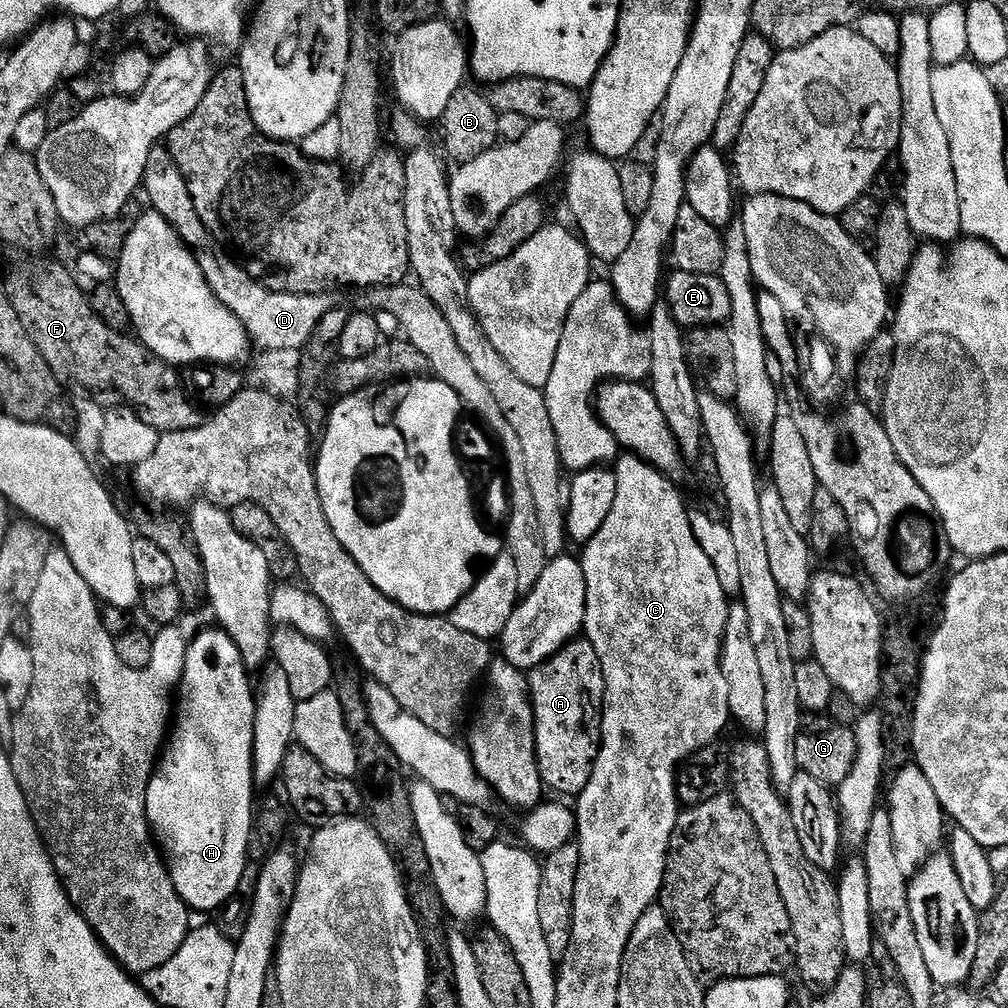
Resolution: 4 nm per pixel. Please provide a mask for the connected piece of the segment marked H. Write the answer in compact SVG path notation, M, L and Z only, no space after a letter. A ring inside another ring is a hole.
M213 627L209 632L191 637L170 739L146 790L146 818L164 863L168 865L174 890L178 890L189 910L209 914L223 909L228 903L238 890L242 874L250 863L248 843L252 840L252 828L254 832L252 743L256 713L254 684L248 681L250 669L244 665L243 656L231 637L219 627Z

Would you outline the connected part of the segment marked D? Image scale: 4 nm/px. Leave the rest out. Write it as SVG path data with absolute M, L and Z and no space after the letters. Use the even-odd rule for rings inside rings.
M157 146L150 150L142 188L143 191L148 191L148 200L152 203L149 205L175 226L184 243L195 252L206 282L214 290L216 297L243 322L251 341L255 345L257 343L259 349L303 349L310 334L314 334L314 326L318 326L318 322L322 320L322 314L337 307L338 300L332 294L309 294L291 290L275 292L274 289L259 284L238 261L231 260L220 249L221 241L212 235L198 216L188 182L167 147Z

